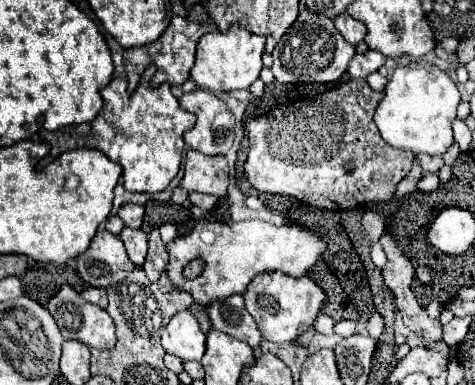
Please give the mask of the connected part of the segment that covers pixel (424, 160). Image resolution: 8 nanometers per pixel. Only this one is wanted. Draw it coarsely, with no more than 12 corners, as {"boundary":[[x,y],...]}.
{"boundary":[[418,155],[424,173],[438,173],[442,157]]}

